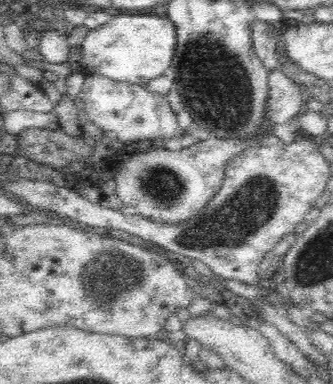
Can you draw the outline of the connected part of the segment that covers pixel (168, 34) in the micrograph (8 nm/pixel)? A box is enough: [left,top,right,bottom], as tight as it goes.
[81,16,177,84]

